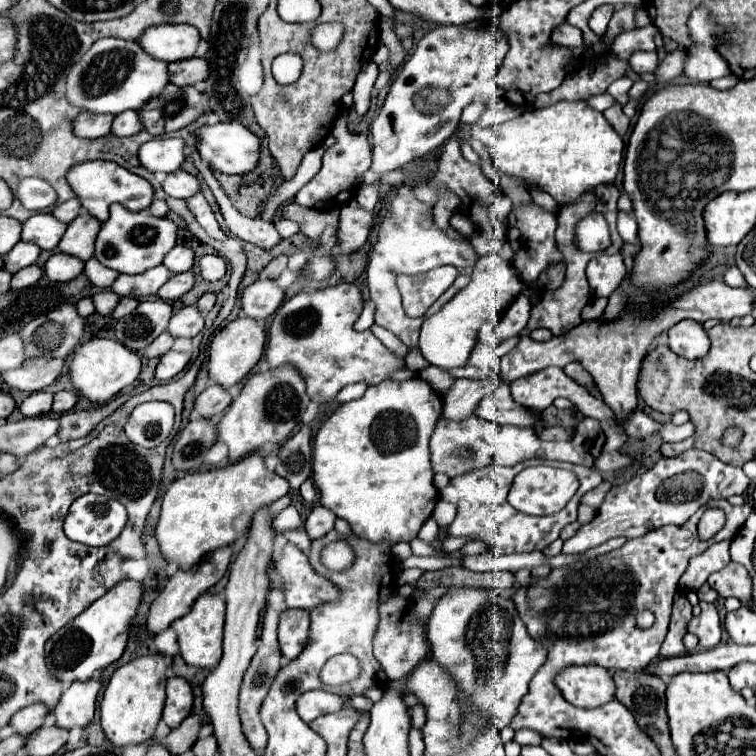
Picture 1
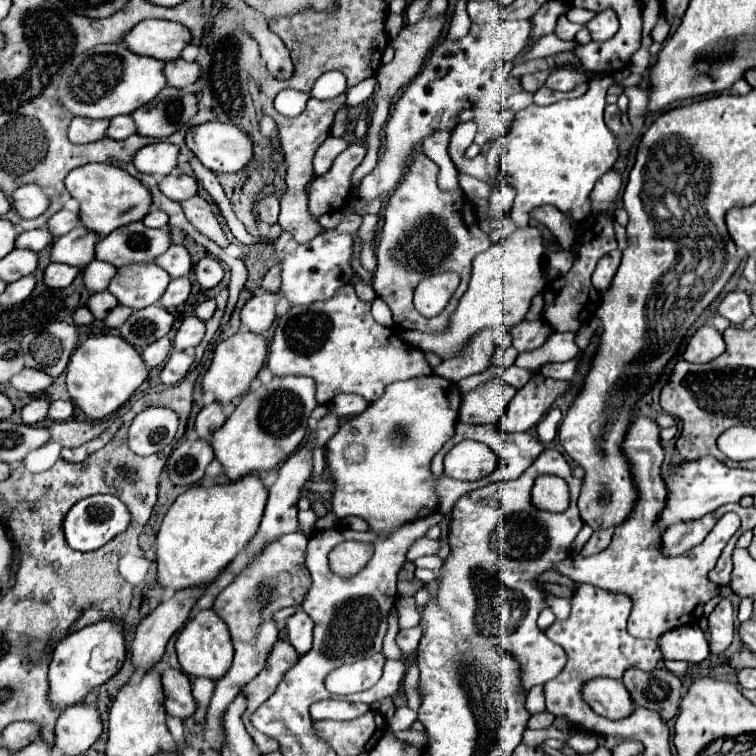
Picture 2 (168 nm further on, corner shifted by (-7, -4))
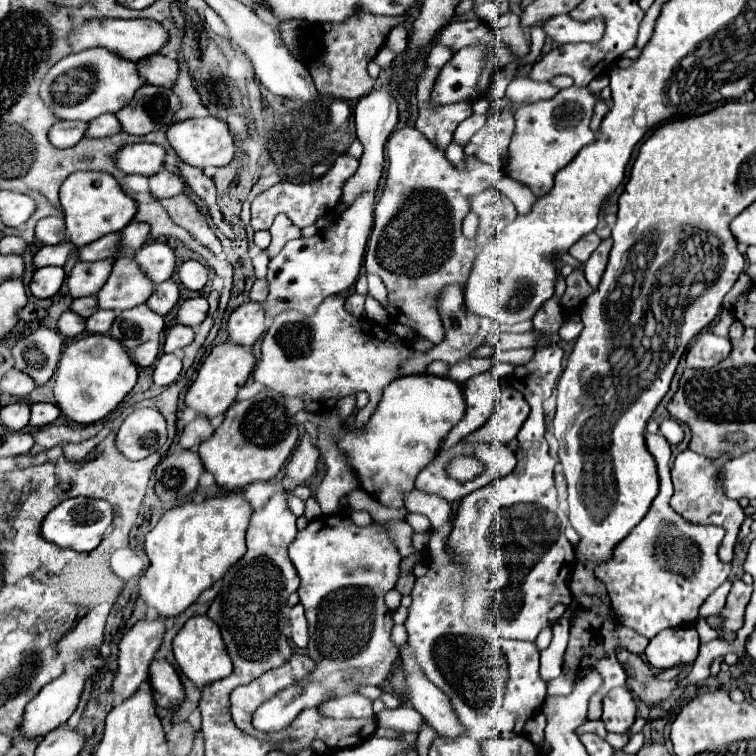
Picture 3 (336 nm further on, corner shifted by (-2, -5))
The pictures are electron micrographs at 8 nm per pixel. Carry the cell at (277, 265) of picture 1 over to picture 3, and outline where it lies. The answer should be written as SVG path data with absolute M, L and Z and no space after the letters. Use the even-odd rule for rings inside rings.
M263 278L263 280L257 280L257 282L253 284L249 298L255 300L255 302L263 302L263 300L267 298L267 280L265 280L265 278Z

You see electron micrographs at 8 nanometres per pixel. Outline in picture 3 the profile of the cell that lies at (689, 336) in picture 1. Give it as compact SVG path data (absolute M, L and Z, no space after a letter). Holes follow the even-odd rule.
M707 330L693 338L693 342L687 348L685 362L691 368L713 368L723 358L727 358L729 352L731 352L731 342Z

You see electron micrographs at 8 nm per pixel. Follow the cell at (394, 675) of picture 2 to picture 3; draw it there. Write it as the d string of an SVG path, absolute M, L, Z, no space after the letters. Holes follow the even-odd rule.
M335 514L335 516L321 516L317 520L311 520L305 530L301 530L295 538L295 542L289 546L289 558L293 566L297 568L297 574L301 578L301 586L297 590L299 600L305 608L305 616L309 622L309 646L307 654L315 662L315 668L293 686L287 686L285 690L277 692L271 700L263 702L255 710L252 716L253 726L263 732L272 733L286 728L303 710L315 708L327 698L339 698L357 692L353 684L343 684L343 676L351 674L359 666L371 666L375 674L367 680L371 686L381 686L389 674L391 666L399 658L399 648L391 642L391 612L385 608L383 596L393 590L397 578L399 578L399 562L401 556L397 552L397 546L387 532L387 528L371 524L365 528L357 528L349 516Z

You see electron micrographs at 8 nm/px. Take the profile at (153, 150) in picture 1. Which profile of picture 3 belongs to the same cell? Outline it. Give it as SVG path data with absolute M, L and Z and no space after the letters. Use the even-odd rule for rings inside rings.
M127 144L115 154L115 164L125 174L153 176L163 168L165 148L159 144Z

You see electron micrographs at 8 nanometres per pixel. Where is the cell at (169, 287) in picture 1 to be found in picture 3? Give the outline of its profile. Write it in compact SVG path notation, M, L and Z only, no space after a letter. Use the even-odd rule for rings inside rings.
M165 280L163 284L155 286L155 292L147 300L147 306L153 312L165 316L177 302L179 302L179 284L175 280Z

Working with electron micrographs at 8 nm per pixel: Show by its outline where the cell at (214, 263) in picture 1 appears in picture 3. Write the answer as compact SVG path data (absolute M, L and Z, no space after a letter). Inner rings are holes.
M187 260L179 268L179 280L189 290L201 290L207 284L209 268L197 260Z

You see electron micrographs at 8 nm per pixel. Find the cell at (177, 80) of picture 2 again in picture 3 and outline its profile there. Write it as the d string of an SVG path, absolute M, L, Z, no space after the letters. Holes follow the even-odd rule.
M155 54L137 64L139 64L139 74L147 80L147 84L171 88L179 76L179 62L171 56Z

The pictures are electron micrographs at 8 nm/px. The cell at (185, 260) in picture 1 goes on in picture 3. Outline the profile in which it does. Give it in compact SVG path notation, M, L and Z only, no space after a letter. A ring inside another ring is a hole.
M149 242L135 254L135 260L139 262L139 266L147 272L147 276L155 284L165 282L165 280L169 280L173 276L175 252L173 252L173 248L169 244Z

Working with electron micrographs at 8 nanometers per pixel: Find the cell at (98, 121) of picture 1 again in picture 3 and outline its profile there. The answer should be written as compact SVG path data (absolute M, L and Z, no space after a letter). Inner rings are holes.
M59 120L53 124L49 140L57 148L69 148L75 146L87 132L87 122L69 122L69 120Z

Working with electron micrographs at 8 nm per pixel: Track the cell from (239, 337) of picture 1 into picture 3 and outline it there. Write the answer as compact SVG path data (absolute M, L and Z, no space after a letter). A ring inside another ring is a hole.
M225 342L213 346L211 354L205 358L203 366L199 368L197 380L191 384L191 388L185 394L185 404L193 408L197 414L203 414L207 418L213 418L217 414L227 412L227 408L235 402L235 396L239 388L247 382L255 366L255 356L249 346L241 346L235 342Z

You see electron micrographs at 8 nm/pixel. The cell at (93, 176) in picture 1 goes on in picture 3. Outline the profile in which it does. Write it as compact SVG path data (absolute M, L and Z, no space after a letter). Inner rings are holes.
M73 172L67 176L67 180L61 184L59 190L61 208L65 216L67 226L67 240L71 240L77 248L91 244L93 240L99 240L105 234L123 230L137 214L137 204L131 196L123 192L119 182L111 178L107 172Z

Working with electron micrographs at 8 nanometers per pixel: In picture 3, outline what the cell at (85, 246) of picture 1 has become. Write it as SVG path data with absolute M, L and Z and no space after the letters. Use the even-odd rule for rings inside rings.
M69 240L61 242L61 244L55 244L55 246L43 246L35 258L33 258L33 264L35 268L43 268L43 266L63 266L69 258L73 250L73 244Z

